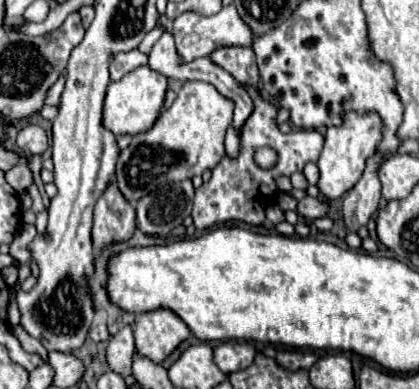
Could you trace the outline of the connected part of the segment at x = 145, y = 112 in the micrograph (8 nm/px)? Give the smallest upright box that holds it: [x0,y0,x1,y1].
[103,66,167,136]

